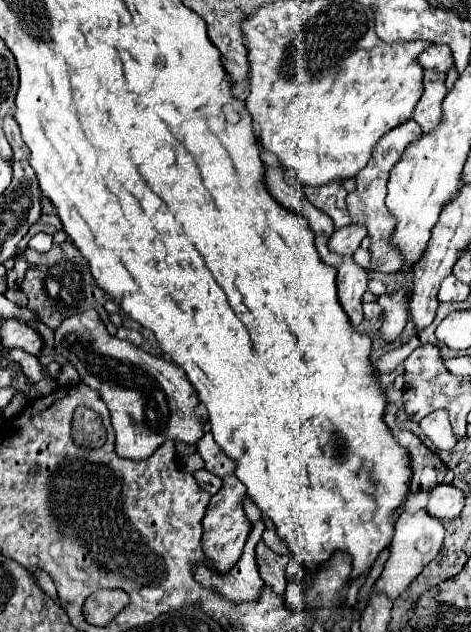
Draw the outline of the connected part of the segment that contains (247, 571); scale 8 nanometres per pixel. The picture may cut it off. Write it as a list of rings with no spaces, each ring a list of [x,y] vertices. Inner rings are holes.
[[[263,520],[253,524],[253,530],[251,530],[249,540],[243,550],[243,556],[241,556],[239,564],[231,570],[231,574],[215,576],[207,568],[199,568],[195,572],[197,582],[201,582],[203,586],[215,586],[215,590],[219,594],[223,594],[225,598],[229,598],[233,602],[249,602],[249,600],[257,598],[261,592],[263,580],[261,580],[261,576],[257,572],[257,564],[255,564],[255,544],[261,540],[263,530],[265,530]]]

